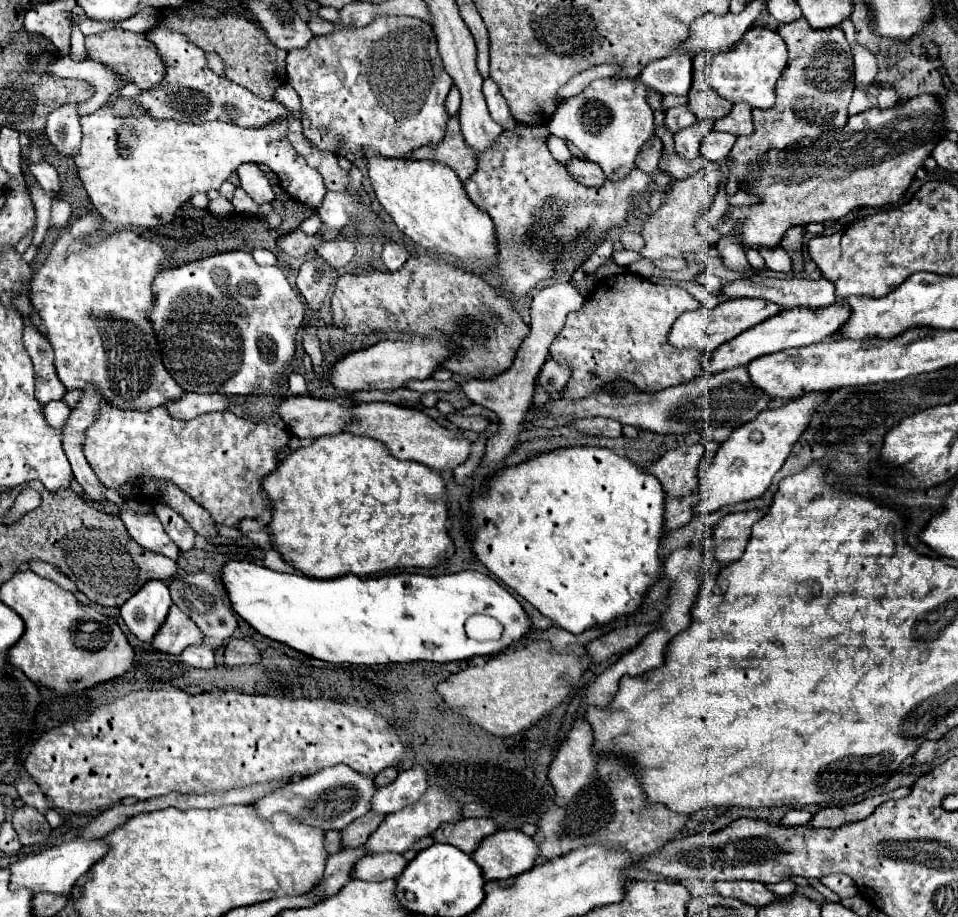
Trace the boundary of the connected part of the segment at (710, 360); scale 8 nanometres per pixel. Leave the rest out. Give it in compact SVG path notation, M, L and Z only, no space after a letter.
M834 302L834 304L824 306L824 308L784 310L776 316L764 320L764 324L758 324L756 328L748 328L748 332L742 332L740 336L736 336L736 340L730 340L728 344L724 344L724 348L718 348L716 352L706 352L704 358L702 358L704 372L706 374L718 374L718 372L734 368L734 366L746 366L750 360L764 356L764 354L782 352L782 350L788 350L788 348L800 348L800 346L822 342L826 338L834 336L844 326L844 320L848 320L850 314L852 312L850 312L848 304L842 304L842 302Z

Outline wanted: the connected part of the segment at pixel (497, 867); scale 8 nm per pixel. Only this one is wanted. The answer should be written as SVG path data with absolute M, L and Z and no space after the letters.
M498 830L472 854L486 880L506 880L534 868L540 848L532 836L520 830Z

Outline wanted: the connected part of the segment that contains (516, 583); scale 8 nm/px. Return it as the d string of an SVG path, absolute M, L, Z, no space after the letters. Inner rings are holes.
M576 446L576 448L562 448L562 450L546 452L546 454L540 454L538 458L532 458L528 462L522 462L518 466L498 472L492 480L488 480L488 492L484 498L472 496L472 500L470 500L470 506L474 512L472 524L476 526L472 550L478 556L478 560L484 562L484 566L496 578L500 578L506 586L510 586L514 592L518 592L522 598L526 598L534 608L538 608L556 626L560 626L572 634L582 634L588 628L608 626L608 624L614 624L622 618L628 618L628 616L634 616L636 612L640 612L648 590L662 578L664 562L662 562L662 556L658 554L658 548L660 548L660 536L664 530L664 500L666 500L666 492L656 476L646 474L642 468L632 464L628 458L622 458L608 448L592 448L592 446L578 448Z

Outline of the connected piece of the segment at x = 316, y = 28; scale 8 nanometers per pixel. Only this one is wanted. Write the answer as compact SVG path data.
M322 18L310 20L310 22L308 22L308 26L310 26L310 30L312 30L316 36L320 36L320 34L326 34L326 32L332 32L334 28L338 28L338 24L326 22L326 20L322 20Z

